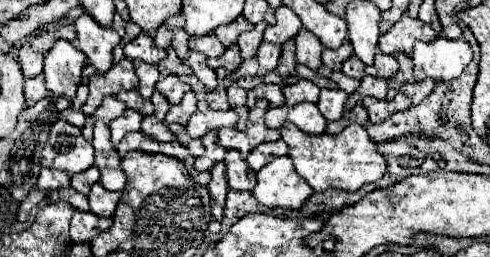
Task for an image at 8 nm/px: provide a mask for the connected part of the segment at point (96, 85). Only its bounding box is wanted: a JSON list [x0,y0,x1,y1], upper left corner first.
[81,74,121,116]

